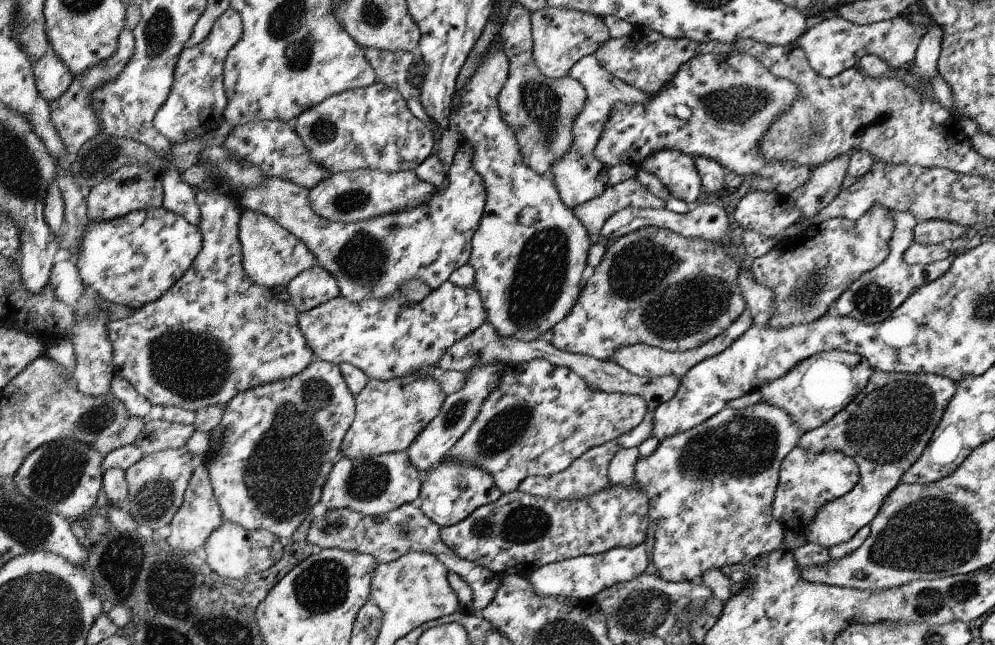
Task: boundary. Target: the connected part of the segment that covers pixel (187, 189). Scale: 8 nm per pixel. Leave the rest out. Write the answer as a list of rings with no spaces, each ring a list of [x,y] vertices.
[[[169,169],[162,175],[162,207],[178,214],[189,224],[198,226],[200,210],[195,202],[194,189],[180,179],[180,172]]]

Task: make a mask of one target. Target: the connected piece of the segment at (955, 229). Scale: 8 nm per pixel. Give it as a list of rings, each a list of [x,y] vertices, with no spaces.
[[[929,219],[915,223],[909,238],[920,245],[934,245],[941,242],[947,244],[961,236],[964,230],[967,234],[971,233],[971,229],[955,223],[941,219]]]

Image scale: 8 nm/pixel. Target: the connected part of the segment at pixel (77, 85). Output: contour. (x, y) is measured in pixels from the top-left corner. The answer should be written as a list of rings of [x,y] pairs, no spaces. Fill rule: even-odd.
[[[123,28],[119,33],[119,50],[115,49],[114,53],[93,66],[89,70],[84,70],[79,76],[73,78],[70,85],[66,88],[66,92],[61,97],[49,102],[50,122],[54,129],[58,131],[61,136],[62,145],[66,148],[66,154],[70,158],[75,156],[79,147],[87,140],[92,139],[100,132],[98,123],[94,118],[94,112],[90,109],[88,100],[90,99],[90,92],[98,87],[101,83],[115,78],[117,74],[122,71],[123,66],[126,65],[127,60],[131,58],[134,49],[134,34],[127,28]]]

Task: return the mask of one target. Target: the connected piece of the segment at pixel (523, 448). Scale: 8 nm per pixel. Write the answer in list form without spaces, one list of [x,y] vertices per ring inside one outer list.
[[[545,359],[523,364],[503,365],[498,386],[486,398],[480,412],[463,437],[449,450],[447,459],[465,461],[491,474],[503,493],[517,490],[527,477],[551,477],[573,464],[591,447],[614,440],[637,426],[645,414],[645,401],[639,395],[607,393],[592,389],[574,371],[558,367]]]

